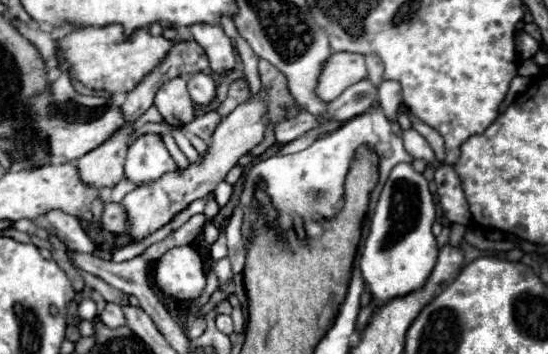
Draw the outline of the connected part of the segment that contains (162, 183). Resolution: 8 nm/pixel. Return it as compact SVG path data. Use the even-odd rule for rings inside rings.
M261 59L259 75L261 75L259 93L253 95L251 99L247 99L245 103L241 103L233 113L229 113L217 125L217 129L211 137L211 143L209 143L209 151L207 151L207 155L203 155L201 163L191 163L187 169L179 169L177 173L167 173L161 179L157 179L155 183L141 185L123 197L121 205L127 213L127 233L125 235L133 243L137 243L137 241L145 239L147 235L155 233L157 229L161 229L179 211L183 211L191 201L203 199L205 195L213 193L215 185L225 179L229 169L235 167L237 159L263 141L267 125L279 125L283 119L287 119L287 111L291 107L295 107L297 111L303 111L303 107L297 105L297 101L291 97L291 93L287 89L287 77L283 77L283 73L279 73L279 69L275 69L271 63Z

